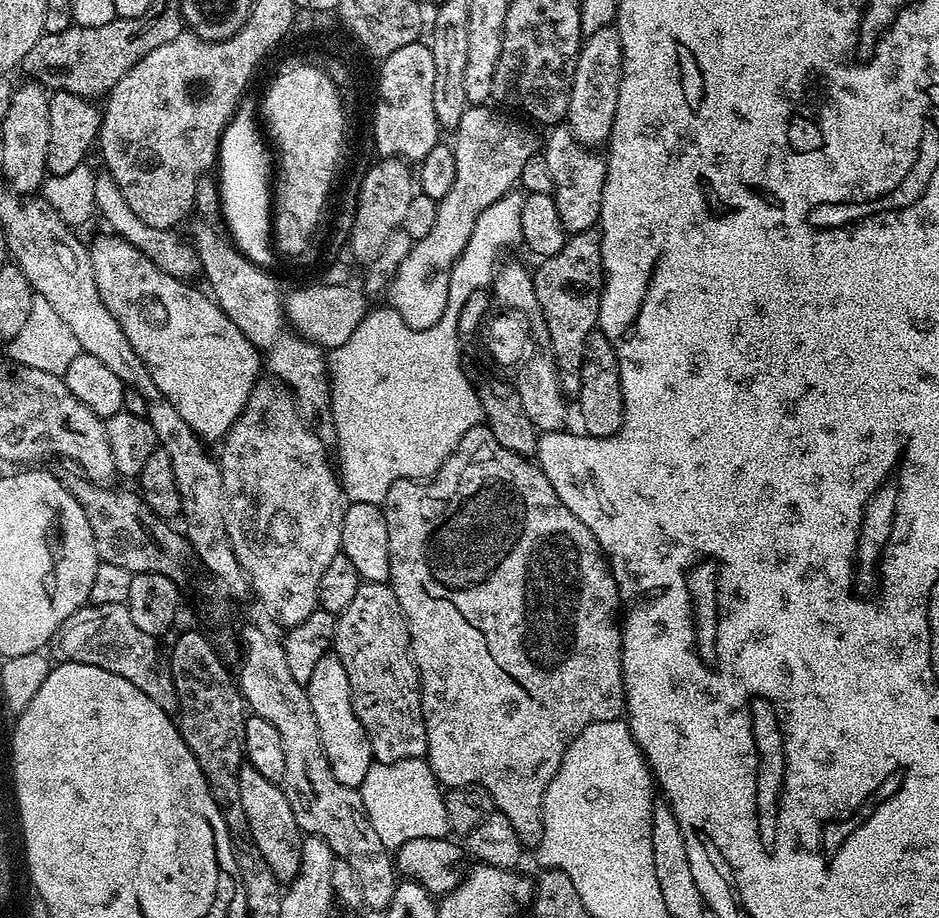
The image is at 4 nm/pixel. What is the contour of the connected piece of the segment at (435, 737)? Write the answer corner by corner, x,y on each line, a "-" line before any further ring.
483,423
462,434
458,446
445,455
434,476
423,482
419,479
399,480
390,486
382,507
386,530
390,530
390,587
408,623
410,655
418,673
428,765
445,789
481,784
490,794
495,811
510,818
510,826
514,826
514,834
518,834
521,846
534,850
542,842
544,833
542,806
546,786
550,786
554,774
558,774
558,766
570,742
574,742
574,738
582,734
588,724
618,720
626,712
620,645
622,624
618,619
622,605
620,588
612,576
608,558
594,534
590,534
590,530
582,526
582,522
578,522
566,506
562,506
562,498
554,494
554,486
550,486
539,464
514,454
514,450
506,450
506,446
502,446
502,442
498,442
498,438
494,438
492,431

